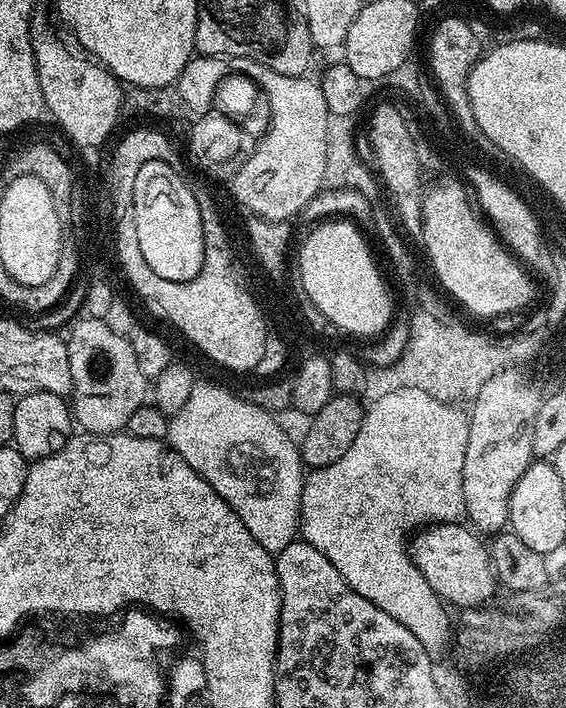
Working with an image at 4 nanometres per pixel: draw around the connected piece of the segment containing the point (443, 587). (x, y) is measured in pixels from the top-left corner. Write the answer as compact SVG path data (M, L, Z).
M440 522L425 527L415 537L410 548L416 564L440 599L449 605L457 604L460 608L472 610L492 600L491 596L498 589L498 577L493 571L494 560L488 557L483 542L479 540L481 537L471 527L464 526L460 522Z

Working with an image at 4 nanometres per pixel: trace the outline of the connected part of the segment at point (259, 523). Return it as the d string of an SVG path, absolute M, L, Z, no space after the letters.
M197 382L190 390L190 398L182 410L168 422L167 443L209 486L217 492L242 518L246 530L267 552L279 554L298 536L300 526L300 499L304 493L306 465L299 452L293 452L292 444L284 433L265 416L265 409L241 404L235 391L227 392L216 384Z

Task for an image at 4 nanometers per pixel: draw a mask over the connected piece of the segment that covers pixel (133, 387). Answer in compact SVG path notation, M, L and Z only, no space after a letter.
M80 318L67 333L72 391L70 407L77 425L85 433L106 436L127 429L130 414L142 407L149 391L149 381L138 366L130 342L110 330L104 318Z

